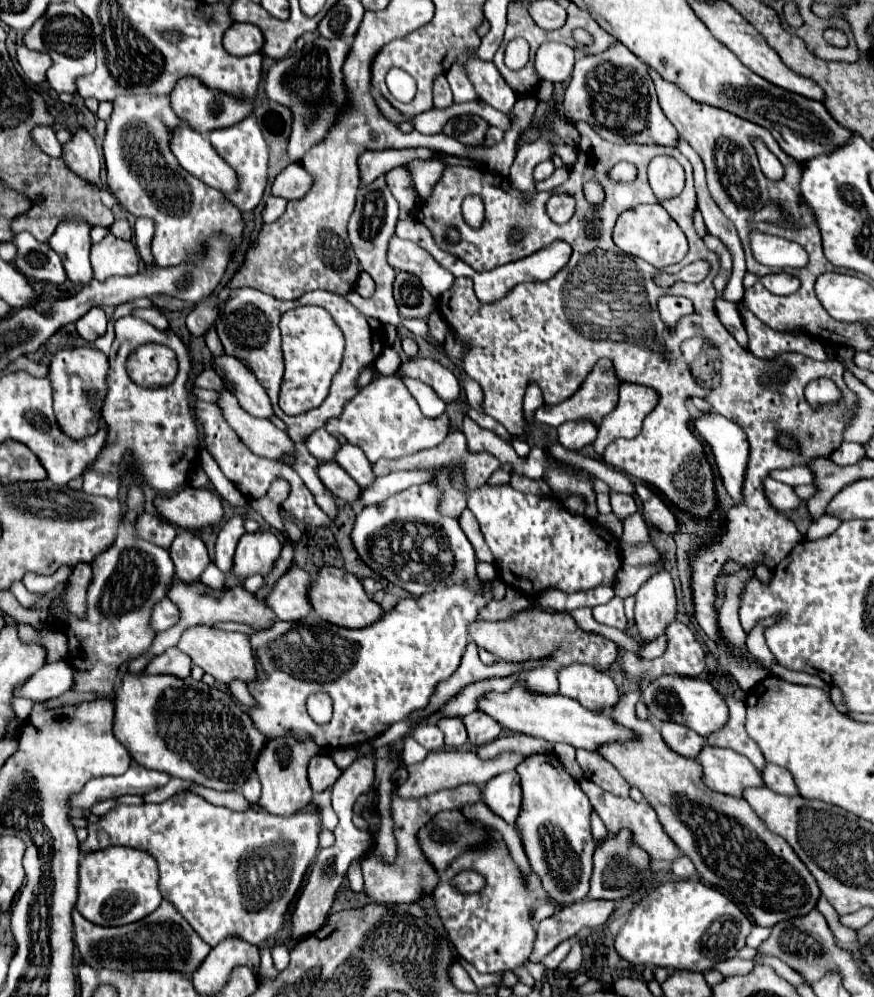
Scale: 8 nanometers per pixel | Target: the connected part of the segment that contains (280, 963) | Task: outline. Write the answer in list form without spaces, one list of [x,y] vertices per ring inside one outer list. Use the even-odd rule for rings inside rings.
[[[275,946],[272,948],[272,959],[278,971],[284,970],[290,961],[289,950],[286,946]]]

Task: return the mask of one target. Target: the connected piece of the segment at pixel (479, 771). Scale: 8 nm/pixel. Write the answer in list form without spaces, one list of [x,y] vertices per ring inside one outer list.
[[[431,751],[425,761],[421,763],[415,763],[415,765],[409,765],[409,779],[401,785],[397,785],[395,793],[399,797],[405,797],[405,799],[415,799],[415,797],[425,797],[429,793],[437,793],[441,789],[453,789],[457,785],[463,785],[463,783],[475,783],[475,785],[485,785],[491,777],[503,773],[503,771],[511,771],[515,769],[521,761],[525,759],[525,755],[521,753],[499,753],[495,759],[489,759],[489,761],[483,761],[479,759],[473,751]]]

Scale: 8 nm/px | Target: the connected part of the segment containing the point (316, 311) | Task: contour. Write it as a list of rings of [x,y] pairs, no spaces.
[[[297,307],[281,317],[281,337],[283,337],[283,359],[285,373],[279,391],[279,407],[289,415],[301,415],[315,405],[321,405],[329,393],[333,375],[339,371],[343,357],[343,333],[333,321],[329,311],[321,307]]]

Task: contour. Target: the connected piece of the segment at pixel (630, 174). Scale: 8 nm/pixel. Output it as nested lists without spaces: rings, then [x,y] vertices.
[[[617,163],[609,175],[615,177],[615,181],[633,181],[635,179],[635,167],[631,163]]]

